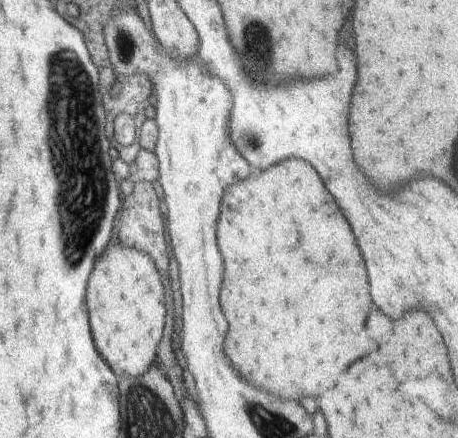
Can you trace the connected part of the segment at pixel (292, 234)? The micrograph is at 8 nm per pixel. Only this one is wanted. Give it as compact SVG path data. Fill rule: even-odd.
M284 159L284 163L278 163L276 167L270 167L266 171L260 171L258 175L250 175L250 179L244 179L242 183L232 183L227 187L222 198L219 218L217 221L216 235L222 259L224 259L225 274L220 288L220 307L228 323L226 341L224 341L224 355L230 359L232 367L240 373L242 379L246 379L250 385L270 391L282 399L316 399L316 395L324 395L348 367L356 359L364 357L364 339L360 339L360 331L364 331L364 321L368 319L368 313L372 311L372 301L368 293L368 277L364 259L358 251L356 239L352 235L352 229L342 215L340 207L324 187L318 173L300 159Z

